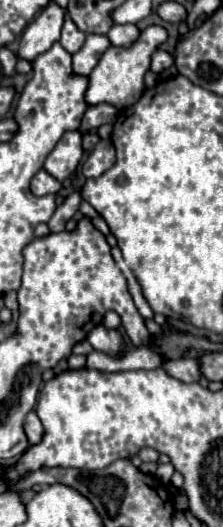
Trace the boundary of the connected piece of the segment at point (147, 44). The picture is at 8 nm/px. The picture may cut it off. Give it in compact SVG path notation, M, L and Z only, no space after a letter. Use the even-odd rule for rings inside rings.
M148 25L140 37L128 47L110 47L100 57L100 63L90 73L90 85L86 91L88 105L96 103L110 103L116 109L126 109L134 105L144 93L144 75L150 69L152 53L168 39L168 31L160 25Z

